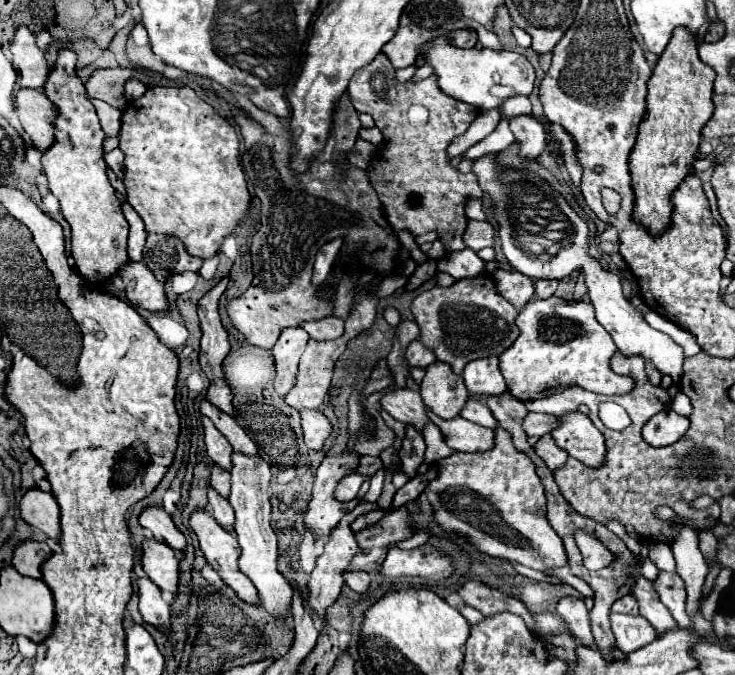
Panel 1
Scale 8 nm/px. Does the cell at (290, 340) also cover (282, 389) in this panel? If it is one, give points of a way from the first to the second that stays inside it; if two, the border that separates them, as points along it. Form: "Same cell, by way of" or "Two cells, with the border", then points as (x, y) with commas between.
Same cell, by way of (291, 364)

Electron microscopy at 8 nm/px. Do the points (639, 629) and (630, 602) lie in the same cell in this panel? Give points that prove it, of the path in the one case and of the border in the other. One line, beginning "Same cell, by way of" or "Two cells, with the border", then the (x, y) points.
Two cells, with the border (612, 612), (634, 616), (640, 614)

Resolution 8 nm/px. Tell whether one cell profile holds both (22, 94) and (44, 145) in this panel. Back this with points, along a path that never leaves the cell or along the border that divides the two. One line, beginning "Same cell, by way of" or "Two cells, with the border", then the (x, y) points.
Same cell, by way of (36, 120)

